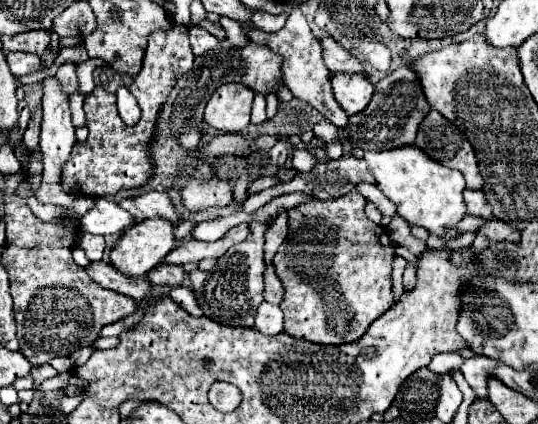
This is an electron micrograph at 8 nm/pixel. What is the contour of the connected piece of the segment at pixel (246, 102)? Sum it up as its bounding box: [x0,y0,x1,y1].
[204,83,252,133]

